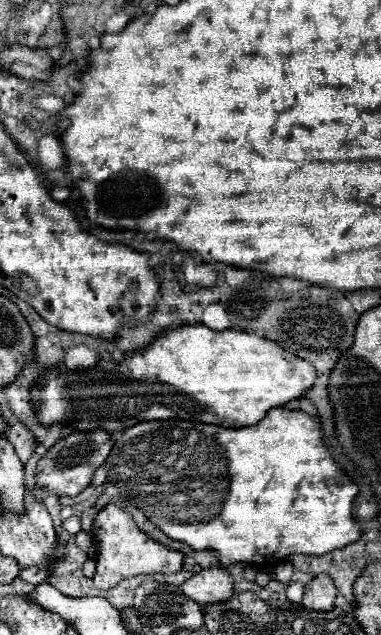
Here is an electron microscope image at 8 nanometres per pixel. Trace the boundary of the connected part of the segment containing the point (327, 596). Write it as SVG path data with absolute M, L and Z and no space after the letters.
M326 575L314 577L310 583L304 585L304 599L302 605L312 611L330 611L334 607L336 587Z

